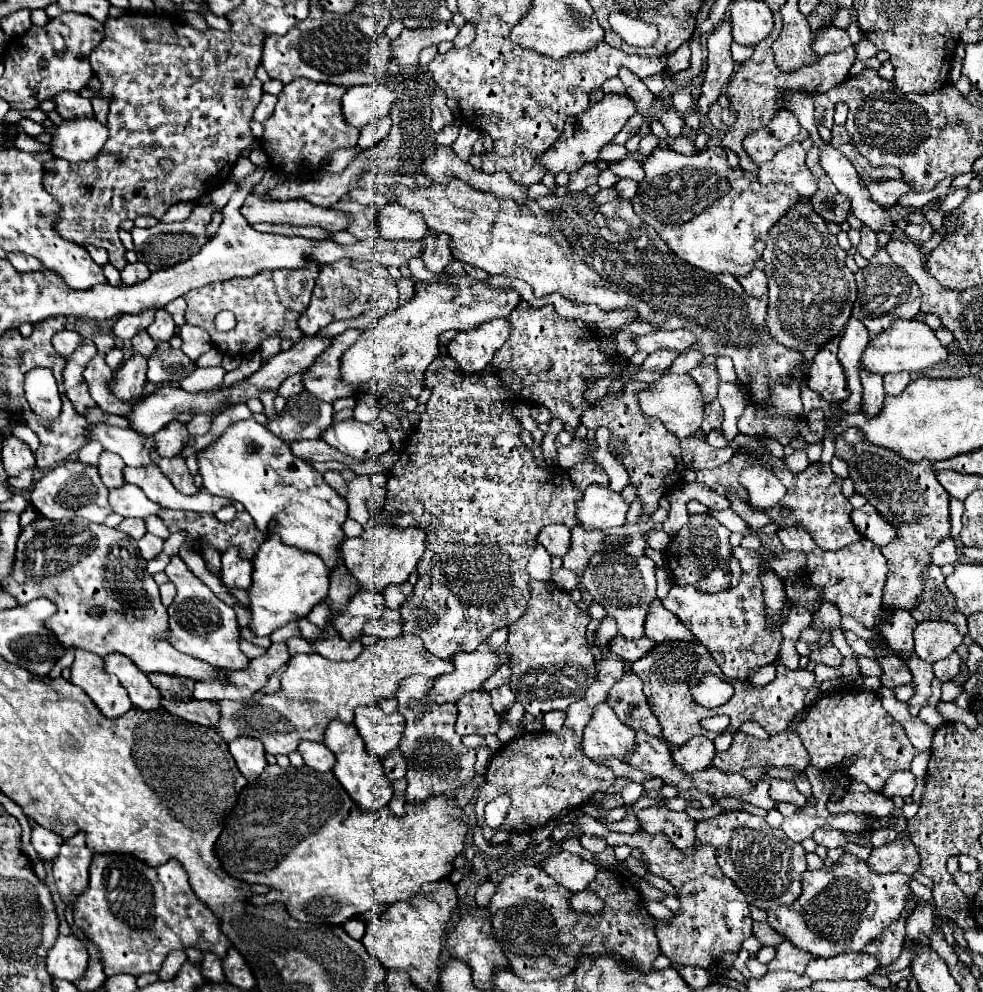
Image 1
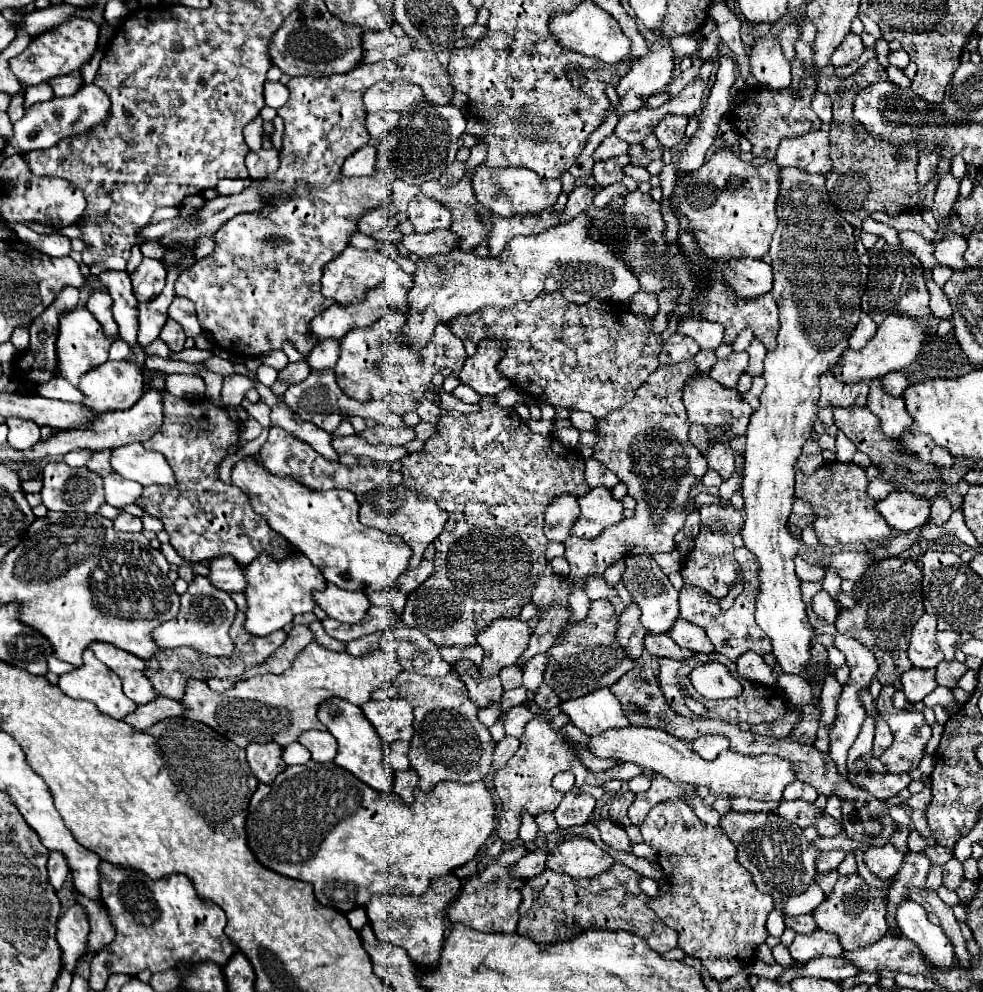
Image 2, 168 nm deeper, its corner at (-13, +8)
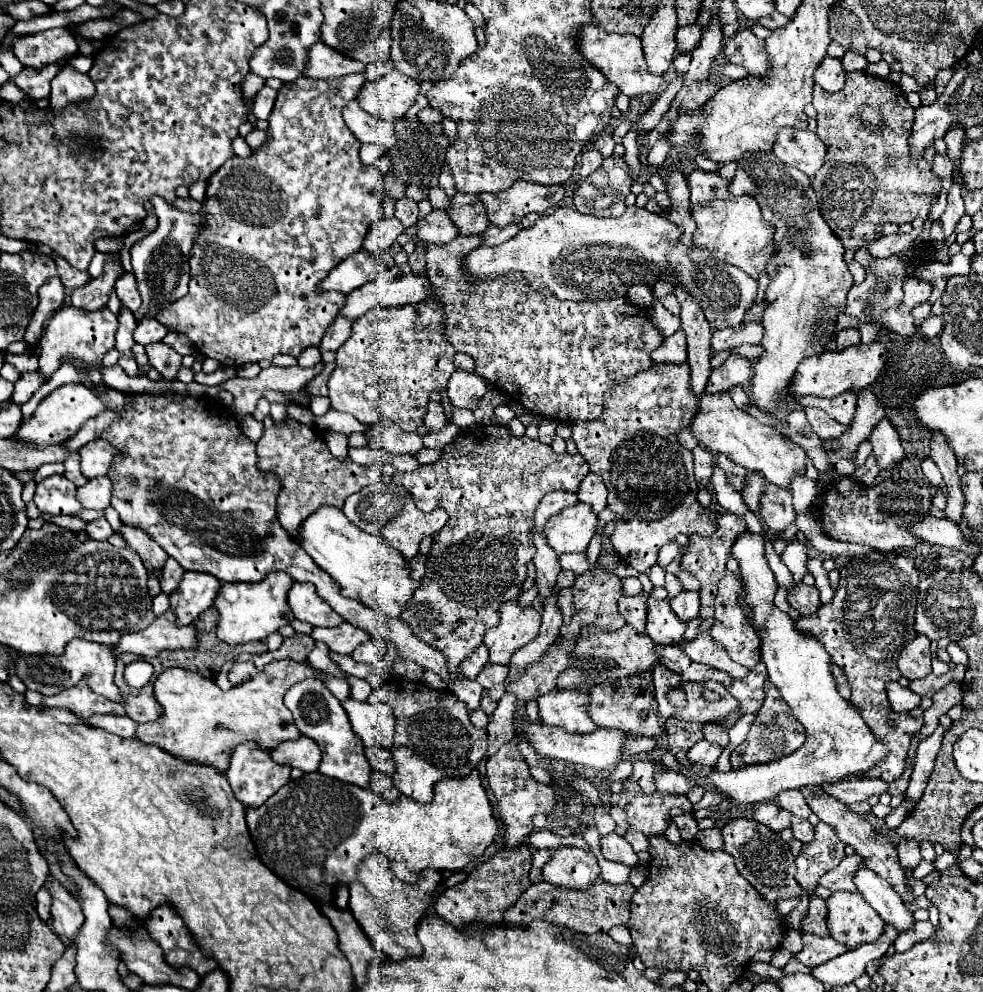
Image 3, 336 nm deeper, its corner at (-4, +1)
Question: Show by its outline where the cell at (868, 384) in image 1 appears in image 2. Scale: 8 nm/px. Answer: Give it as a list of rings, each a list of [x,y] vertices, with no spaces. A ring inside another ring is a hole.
[[[880,379],[870,383],[870,395],[868,395],[868,409],[878,415],[882,431],[892,437],[900,439],[902,433],[912,425],[912,417],[906,411],[902,397],[890,397],[880,389]]]

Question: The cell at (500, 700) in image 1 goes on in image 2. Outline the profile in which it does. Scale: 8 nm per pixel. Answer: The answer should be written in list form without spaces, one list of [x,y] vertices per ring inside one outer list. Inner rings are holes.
[[[510,665],[510,667],[504,667],[500,671],[500,681],[502,681],[502,689],[508,691],[508,689],[516,689],[516,687],[522,687],[522,681],[520,681],[520,673],[522,669],[518,665]]]

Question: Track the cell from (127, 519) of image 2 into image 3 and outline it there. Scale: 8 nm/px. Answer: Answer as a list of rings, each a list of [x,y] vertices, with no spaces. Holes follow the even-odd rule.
[[[99,518],[99,520],[93,520],[93,522],[89,522],[87,524],[87,528],[85,528],[85,532],[89,534],[89,538],[93,538],[93,540],[109,540],[113,534],[115,534],[115,530],[111,528],[111,524],[105,520],[105,518]]]

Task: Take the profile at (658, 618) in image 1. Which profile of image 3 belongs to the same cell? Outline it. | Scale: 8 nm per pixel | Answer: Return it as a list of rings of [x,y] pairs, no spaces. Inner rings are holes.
[[[701,632],[695,640],[681,640],[679,648],[683,650],[683,654],[687,654],[693,662],[701,662],[707,664],[715,670],[723,670],[727,672],[731,678],[741,680],[743,676],[747,676],[747,668],[743,668],[741,664],[735,664],[725,652],[723,648],[719,648],[719,644],[715,644],[709,636],[709,632]]]

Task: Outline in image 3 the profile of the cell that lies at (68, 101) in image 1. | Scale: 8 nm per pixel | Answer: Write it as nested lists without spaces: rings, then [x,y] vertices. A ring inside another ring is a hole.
[[[49,64],[47,68],[43,68],[43,72],[27,72],[27,70],[23,70],[19,76],[13,78],[13,82],[19,88],[23,88],[33,100],[49,98],[51,80],[59,74],[59,70],[63,70],[63,66],[59,66],[59,64]]]

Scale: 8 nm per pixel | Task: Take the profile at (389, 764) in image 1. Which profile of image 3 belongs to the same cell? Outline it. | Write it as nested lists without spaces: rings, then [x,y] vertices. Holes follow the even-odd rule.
[[[381,746],[367,748],[365,754],[367,754],[375,772],[383,772],[383,774],[389,774],[389,776],[395,772],[395,764],[393,764],[391,752],[387,748],[381,748]]]

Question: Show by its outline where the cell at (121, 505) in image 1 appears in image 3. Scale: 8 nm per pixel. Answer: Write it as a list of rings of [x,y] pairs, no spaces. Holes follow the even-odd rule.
[[[105,476],[93,478],[79,488],[81,504],[85,508],[95,508],[95,510],[105,510],[111,504],[111,494],[113,494],[113,482]]]

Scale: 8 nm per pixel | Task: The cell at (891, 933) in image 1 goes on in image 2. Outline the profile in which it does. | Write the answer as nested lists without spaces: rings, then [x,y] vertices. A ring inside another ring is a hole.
[[[908,851],[908,857],[904,857],[904,865],[900,867],[900,873],[896,873],[894,883],[888,891],[888,915],[886,915],[888,925],[896,925],[896,921],[894,921],[896,907],[900,905],[900,901],[904,897],[908,897],[908,891],[912,887],[918,887],[918,889],[926,887],[928,869],[930,869],[930,861],[924,855],[924,851],[920,851],[920,853]]]

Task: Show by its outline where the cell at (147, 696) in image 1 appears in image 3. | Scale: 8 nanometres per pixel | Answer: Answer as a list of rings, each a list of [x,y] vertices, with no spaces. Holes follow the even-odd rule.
[[[71,640],[65,648],[63,656],[21,656],[19,664],[15,664],[17,668],[17,676],[25,682],[25,686],[29,690],[37,690],[43,696],[55,696],[61,690],[75,686],[83,676],[89,676],[89,684],[93,688],[93,692],[107,696],[109,700],[115,700],[119,704],[123,704],[123,696],[121,690],[117,688],[113,676],[115,676],[115,656],[113,650],[109,646],[101,646],[95,642],[87,642],[87,640]]]

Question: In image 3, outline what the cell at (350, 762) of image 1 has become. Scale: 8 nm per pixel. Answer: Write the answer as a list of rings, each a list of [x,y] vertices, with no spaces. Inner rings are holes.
[[[301,680],[299,684],[295,684],[295,688],[287,692],[287,708],[293,712],[293,720],[297,728],[301,730],[301,734],[307,738],[313,738],[319,744],[323,752],[321,766],[319,766],[321,774],[329,778],[337,778],[341,782],[355,784],[355,786],[371,788],[373,768],[367,762],[365,744],[353,732],[341,702],[325,688],[321,680]]]

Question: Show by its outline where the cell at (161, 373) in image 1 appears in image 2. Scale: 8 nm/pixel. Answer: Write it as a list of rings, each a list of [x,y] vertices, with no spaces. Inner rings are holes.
[[[156,339],[156,341],[152,341],[152,345],[146,345],[146,347],[142,347],[142,351],[144,351],[144,355],[158,355],[158,357],[162,357],[162,359],[168,359],[170,355],[172,355],[172,351],[168,349],[168,345],[162,341],[162,339]]]

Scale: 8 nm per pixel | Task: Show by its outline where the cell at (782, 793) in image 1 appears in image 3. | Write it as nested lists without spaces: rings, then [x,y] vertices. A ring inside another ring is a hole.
[[[785,790],[777,796],[777,804],[781,808],[785,808],[787,812],[791,812],[793,816],[799,816],[799,818],[807,818],[811,814],[811,808],[807,806],[805,798],[801,796],[799,790]]]

